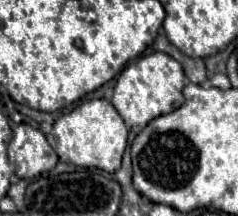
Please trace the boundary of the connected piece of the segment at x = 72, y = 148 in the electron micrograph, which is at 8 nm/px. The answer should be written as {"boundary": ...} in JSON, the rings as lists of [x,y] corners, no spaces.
{"boundary":[[[90,99],[56,119],[54,129],[48,135],[48,143],[64,163],[116,173],[128,145],[128,127],[108,99]]]}

